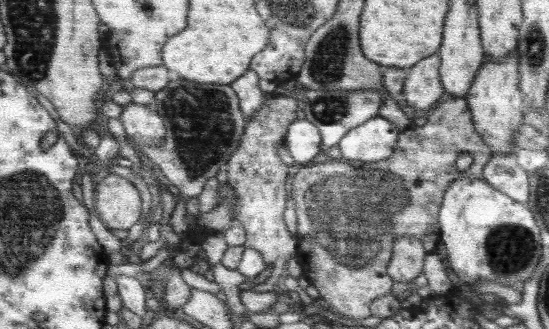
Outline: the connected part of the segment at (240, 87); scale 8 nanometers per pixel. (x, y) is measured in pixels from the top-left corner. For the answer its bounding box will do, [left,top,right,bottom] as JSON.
[230,69,268,121]

